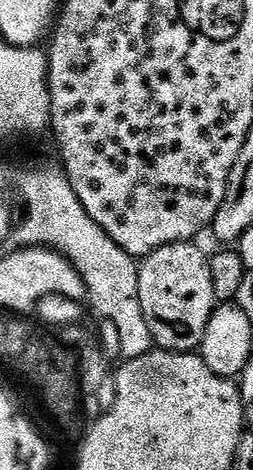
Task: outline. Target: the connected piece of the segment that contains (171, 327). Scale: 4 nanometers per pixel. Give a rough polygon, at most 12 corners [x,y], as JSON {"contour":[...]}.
{"contour":[[189,240],[140,261],[139,306],[161,350],[200,349],[218,303]]}

